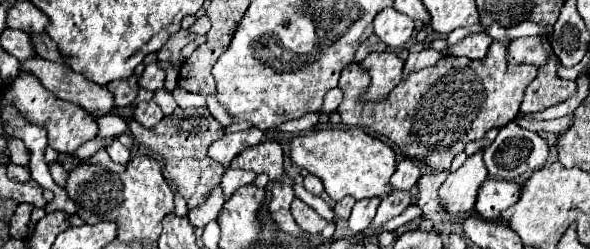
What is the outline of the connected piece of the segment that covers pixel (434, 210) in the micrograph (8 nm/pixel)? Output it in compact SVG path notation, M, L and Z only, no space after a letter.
M449 170L433 173L425 173L417 181L417 199L415 205L423 211L423 217L429 221L447 221L445 209L439 205L437 186L441 186L449 175Z

